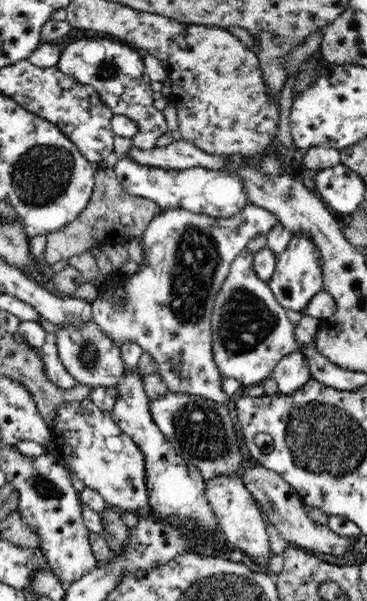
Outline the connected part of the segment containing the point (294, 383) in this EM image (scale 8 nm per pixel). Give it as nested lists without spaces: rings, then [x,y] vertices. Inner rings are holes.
[[[292,352],[280,359],[274,366],[271,378],[277,382],[278,391],[282,395],[297,392],[312,379],[308,361],[301,352]]]

